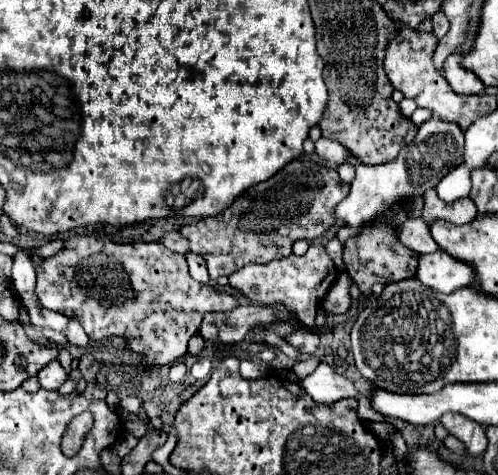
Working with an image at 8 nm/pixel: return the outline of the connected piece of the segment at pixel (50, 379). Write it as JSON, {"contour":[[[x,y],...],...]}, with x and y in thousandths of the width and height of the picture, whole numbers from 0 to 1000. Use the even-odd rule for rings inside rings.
{"contour":[[[116,758],[100,762],[96,771],[88,771],[76,783],[76,800],[80,800],[80,813],[88,821],[116,821],[133,804],[133,796],[137,796],[137,787],[129,783],[129,775],[120,771]]]}

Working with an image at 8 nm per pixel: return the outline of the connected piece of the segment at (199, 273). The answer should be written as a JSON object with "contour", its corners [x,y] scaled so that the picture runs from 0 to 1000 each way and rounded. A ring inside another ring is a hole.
{"contour":[[[376,531],[371,541],[386,585],[406,598],[416,598],[422,583],[412,545],[406,539],[386,531]]]}

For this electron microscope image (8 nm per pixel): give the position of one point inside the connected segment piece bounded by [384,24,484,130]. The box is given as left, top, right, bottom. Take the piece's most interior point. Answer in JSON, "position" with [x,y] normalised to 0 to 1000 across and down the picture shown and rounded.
{"position":[819,133]}

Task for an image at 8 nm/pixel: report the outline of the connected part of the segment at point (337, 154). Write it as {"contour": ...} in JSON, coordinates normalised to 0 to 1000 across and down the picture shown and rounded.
{"contour":[[[643,291],[635,299],[635,320],[643,333],[667,341],[667,345],[687,345],[691,341],[691,328],[695,328],[695,316],[691,307],[683,307],[679,299],[671,295],[659,295],[659,291]]]}

